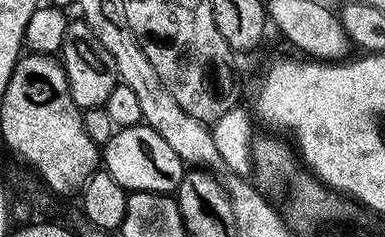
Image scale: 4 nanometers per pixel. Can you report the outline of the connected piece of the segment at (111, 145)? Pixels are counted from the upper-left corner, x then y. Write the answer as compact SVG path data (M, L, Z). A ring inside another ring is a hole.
M147 124L132 125L126 129L117 129L103 146L103 169L110 173L122 189L135 193L176 194L183 175L187 172L184 161L171 151L171 147Z

